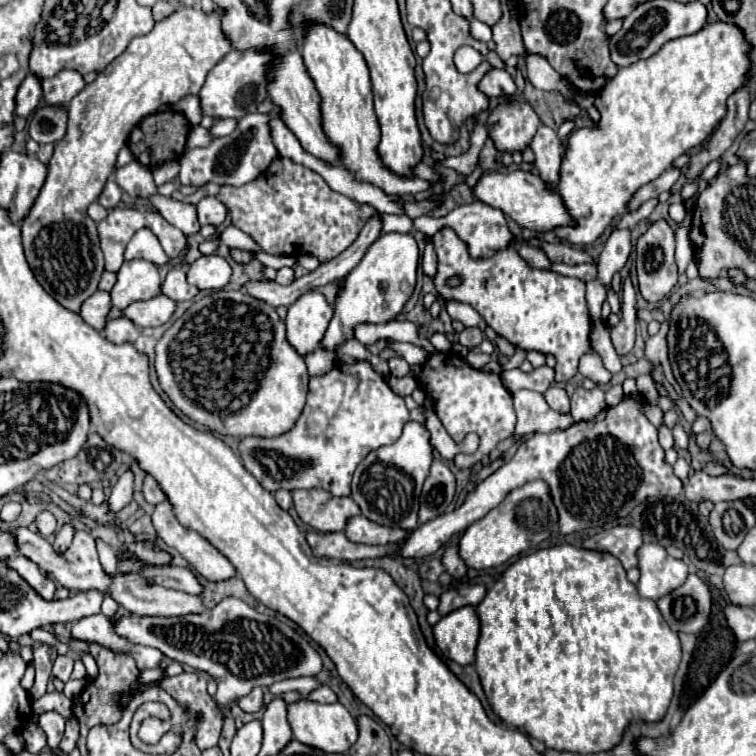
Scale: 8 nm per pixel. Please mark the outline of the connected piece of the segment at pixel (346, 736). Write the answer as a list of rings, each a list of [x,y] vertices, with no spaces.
[[[300,698],[292,704],[288,704],[288,722],[292,726],[294,738],[306,746],[320,748],[324,752],[348,752],[352,742],[358,738],[356,720],[350,716],[350,712],[340,704],[320,704],[306,698]]]

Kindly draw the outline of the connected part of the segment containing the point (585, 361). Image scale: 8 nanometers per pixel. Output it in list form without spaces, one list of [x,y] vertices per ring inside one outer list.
[[[588,352],[586,356],[582,356],[578,372],[582,376],[594,380],[596,384],[606,384],[612,378],[612,374],[604,368],[604,364],[602,364],[602,360],[600,360],[600,356],[596,352]]]

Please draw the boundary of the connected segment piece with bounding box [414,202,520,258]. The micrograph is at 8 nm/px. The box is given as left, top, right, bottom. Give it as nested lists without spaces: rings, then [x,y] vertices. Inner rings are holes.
[[[472,202],[466,206],[458,206],[454,208],[448,216],[444,218],[430,218],[430,216],[420,216],[414,220],[414,230],[432,236],[436,226],[452,226],[456,230],[456,234],[468,244],[468,250],[474,258],[482,258],[482,256],[492,256],[496,250],[502,250],[506,246],[518,246],[520,242],[514,240],[514,236],[510,234],[508,226],[506,226],[506,216],[502,210],[498,208],[490,208],[488,204],[482,202]]]

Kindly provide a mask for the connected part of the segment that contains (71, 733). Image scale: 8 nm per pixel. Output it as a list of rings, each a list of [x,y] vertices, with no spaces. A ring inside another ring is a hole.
[[[74,714],[66,720],[66,730],[64,730],[64,736],[62,736],[62,742],[60,742],[60,750],[70,754],[74,748],[76,748],[76,742],[78,742],[78,720],[74,720]]]

